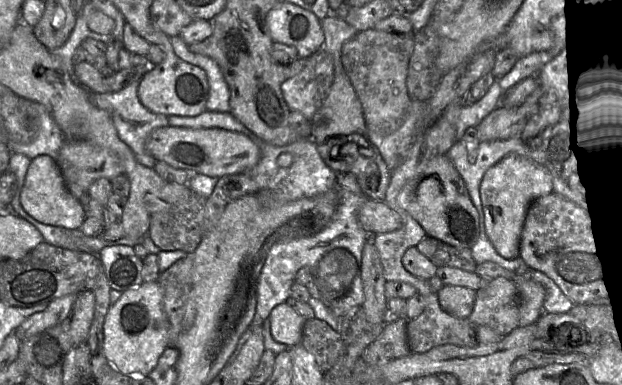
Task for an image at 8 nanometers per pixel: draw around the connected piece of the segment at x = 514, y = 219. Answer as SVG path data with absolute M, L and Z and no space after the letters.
M508 155L490 167L480 184L480 198L486 234L496 251L505 259L519 257L520 238L531 203L553 192L550 172L540 164L518 155Z

